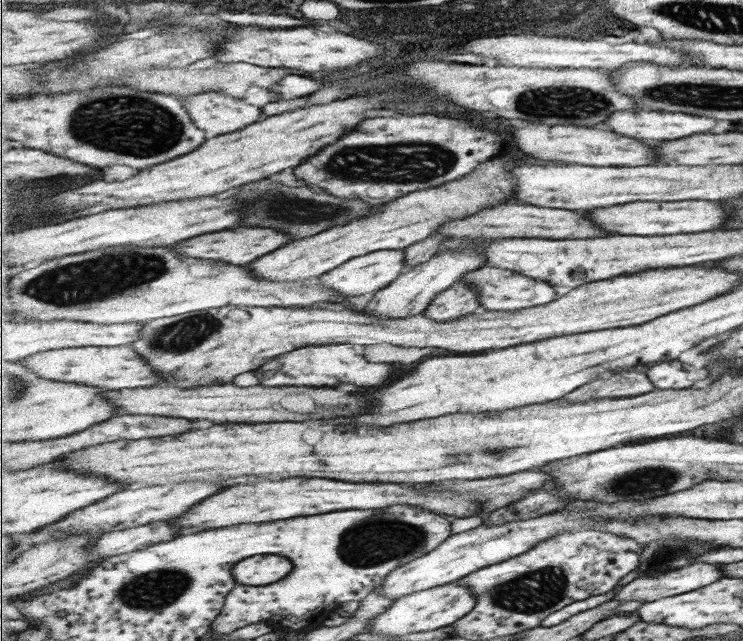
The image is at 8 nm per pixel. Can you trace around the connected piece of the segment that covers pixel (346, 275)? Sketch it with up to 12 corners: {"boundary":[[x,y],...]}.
{"boundary":[[378,250],[321,276],[343,293],[386,289],[407,270],[406,251]]}

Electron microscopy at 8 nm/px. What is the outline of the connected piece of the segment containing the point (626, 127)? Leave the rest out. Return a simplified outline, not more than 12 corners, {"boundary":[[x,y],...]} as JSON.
{"boundary":[[621,110],[615,132],[645,140],[707,134],[714,118],[683,112]]}

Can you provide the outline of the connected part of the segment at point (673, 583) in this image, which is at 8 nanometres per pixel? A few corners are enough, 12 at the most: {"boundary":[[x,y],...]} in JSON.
{"boundary":[[699,562],[659,578],[637,577],[612,598],[653,602],[723,578],[721,564]]}

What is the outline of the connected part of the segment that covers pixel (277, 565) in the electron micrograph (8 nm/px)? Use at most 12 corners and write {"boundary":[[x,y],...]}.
{"boundary":[[253,556],[238,562],[238,583],[265,586],[294,570],[287,557]]}

